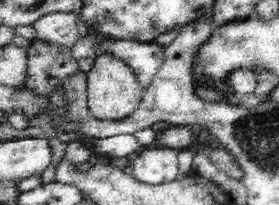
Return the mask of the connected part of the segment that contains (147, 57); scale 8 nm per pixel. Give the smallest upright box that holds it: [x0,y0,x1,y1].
[95,37,165,89]

